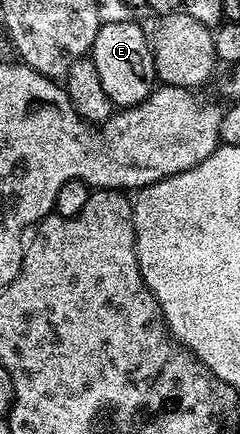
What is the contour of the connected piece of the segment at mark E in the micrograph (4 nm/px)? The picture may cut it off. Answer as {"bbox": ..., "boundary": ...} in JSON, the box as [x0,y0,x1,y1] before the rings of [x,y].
{"bbox":[91,19,158,110],"boundary":[[[127,19],[118,24],[102,24],[99,34],[95,34],[91,53],[95,70],[99,70],[99,82],[103,82],[103,90],[107,90],[107,98],[121,110],[148,100],[158,83],[150,37],[133,23],[132,19]]]}

